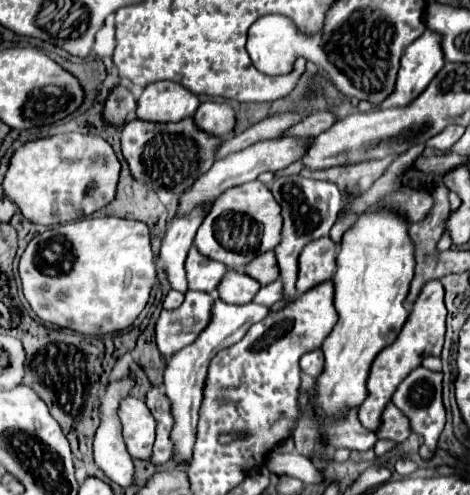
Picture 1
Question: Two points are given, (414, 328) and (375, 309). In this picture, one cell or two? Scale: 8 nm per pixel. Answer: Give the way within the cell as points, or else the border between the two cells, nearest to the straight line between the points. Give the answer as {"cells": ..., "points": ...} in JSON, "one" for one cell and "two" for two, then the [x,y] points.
{"cells":"two","points":[[368,394],[367,379],[372,362],[375,362],[376,356],[384,348],[391,346],[396,341],[398,334],[407,322],[409,310]]}

